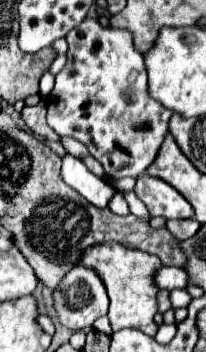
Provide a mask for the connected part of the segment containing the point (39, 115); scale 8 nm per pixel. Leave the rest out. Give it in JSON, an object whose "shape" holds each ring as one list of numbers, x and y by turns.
{"shape":[[39,102,35,106,25,106,21,112,21,118,25,120,27,128,33,134,37,134,45,140,59,140,59,134,55,134,55,130,47,124,45,114,47,114,47,106,45,106,45,102]]}

